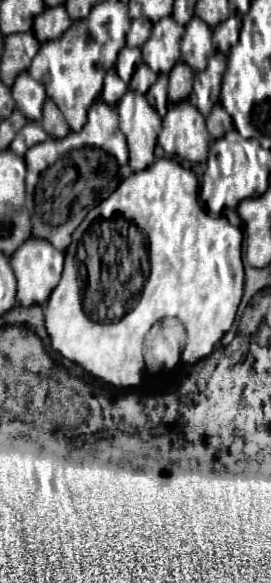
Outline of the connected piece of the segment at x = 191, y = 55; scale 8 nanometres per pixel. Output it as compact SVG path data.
M198 16L186 24L186 32L182 36L182 60L194 68L204 70L208 54L212 52L212 30Z

